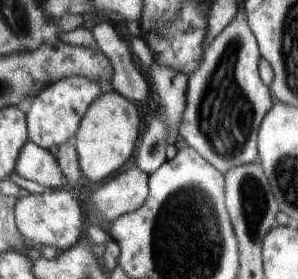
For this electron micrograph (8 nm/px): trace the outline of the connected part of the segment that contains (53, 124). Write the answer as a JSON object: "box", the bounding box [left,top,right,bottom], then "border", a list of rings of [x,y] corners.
{"box":[25,76,107,151],"border":[[[68,76],[48,84],[25,108],[29,140],[49,151],[52,145],[72,141],[88,106],[107,88],[104,83],[86,76]]]}

